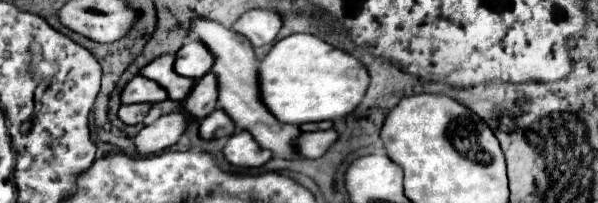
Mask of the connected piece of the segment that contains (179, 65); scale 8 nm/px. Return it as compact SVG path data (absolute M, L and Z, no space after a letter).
M194 39L194 41L188 41L184 47L180 47L180 51L176 53L174 69L184 77L200 79L212 69L212 65L214 65L212 51L202 41Z

